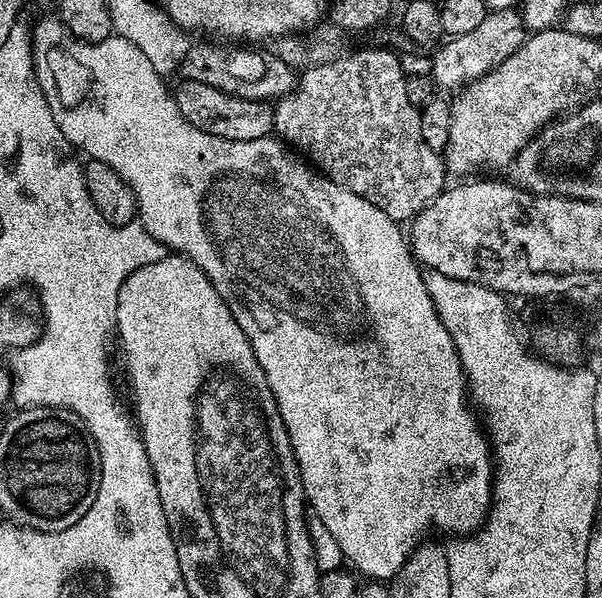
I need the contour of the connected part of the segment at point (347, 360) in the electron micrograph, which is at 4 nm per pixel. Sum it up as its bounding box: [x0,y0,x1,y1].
[32,16,494,582]

